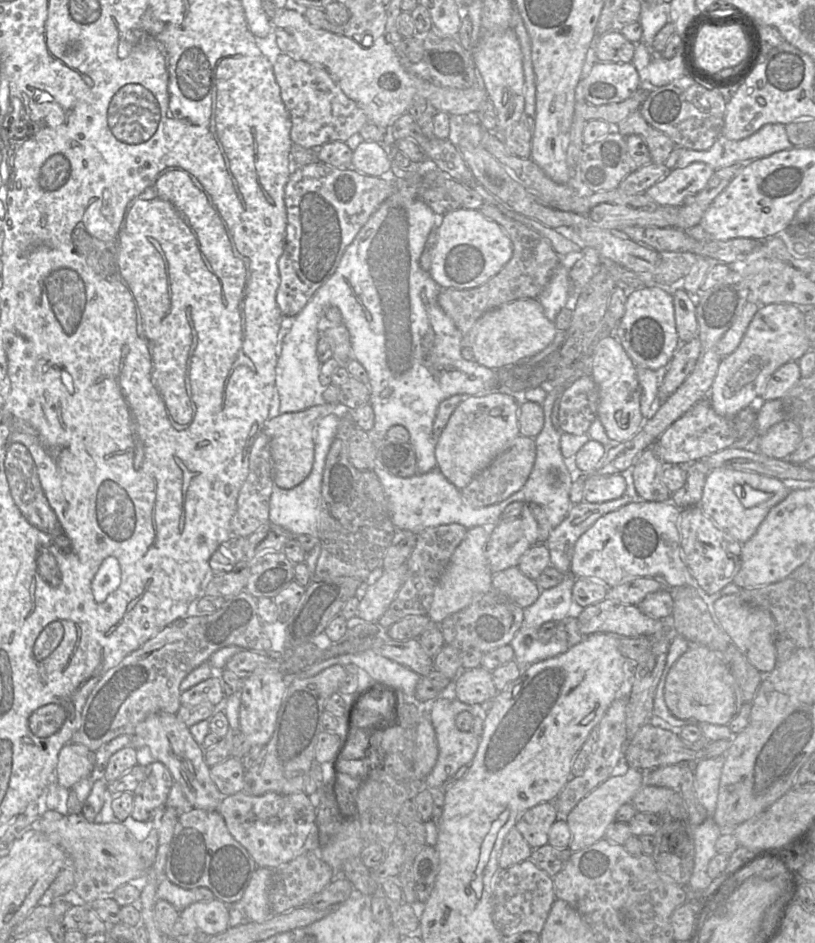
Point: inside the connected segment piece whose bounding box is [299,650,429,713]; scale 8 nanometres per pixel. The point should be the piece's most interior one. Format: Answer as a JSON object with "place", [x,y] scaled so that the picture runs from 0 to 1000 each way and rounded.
{"place":[491,722]}

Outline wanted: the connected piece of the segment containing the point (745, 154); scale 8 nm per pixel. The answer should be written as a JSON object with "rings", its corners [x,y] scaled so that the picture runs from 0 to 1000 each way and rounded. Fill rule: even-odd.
{"rings":[[[942,130],[910,148],[894,148],[883,143],[869,159],[837,157],[837,163],[828,177],[840,178],[852,172],[863,172],[881,180],[918,169],[939,168],[973,156],[962,131]]]}

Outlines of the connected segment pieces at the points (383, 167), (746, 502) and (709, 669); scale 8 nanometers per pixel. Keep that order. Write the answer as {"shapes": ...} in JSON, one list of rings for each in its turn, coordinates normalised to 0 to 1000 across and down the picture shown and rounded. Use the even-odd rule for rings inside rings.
{"shapes":[[[[443,150],[433,160],[432,178],[453,187],[476,187],[480,179],[476,158],[463,151]]],[[[882,496],[866,504],[856,537],[879,558],[912,577],[925,567],[942,543],[961,531],[969,521],[971,517],[961,510],[945,505]]],[[[847,684],[823,706],[816,721],[815,741],[828,760],[877,769],[893,769],[913,747],[907,726],[886,691],[863,684]]]]}

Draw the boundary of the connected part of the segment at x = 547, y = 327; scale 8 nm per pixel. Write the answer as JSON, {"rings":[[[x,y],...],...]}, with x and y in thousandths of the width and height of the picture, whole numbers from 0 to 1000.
{"rings":[[[638,317],[596,331],[571,356],[571,363],[582,372],[582,383],[610,392],[660,375],[677,364],[683,351],[660,317]]]}

